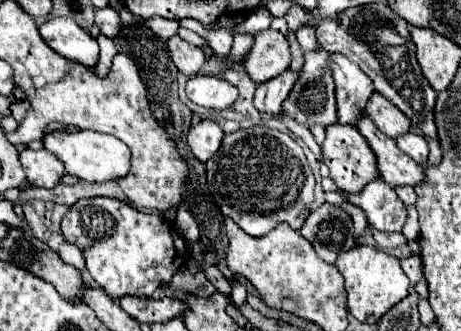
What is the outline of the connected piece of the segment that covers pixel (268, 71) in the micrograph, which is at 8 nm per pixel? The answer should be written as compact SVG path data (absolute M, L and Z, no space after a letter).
M264 29L254 35L254 43L244 59L246 75L256 83L264 83L280 73L284 73L290 65L290 47L284 35Z

